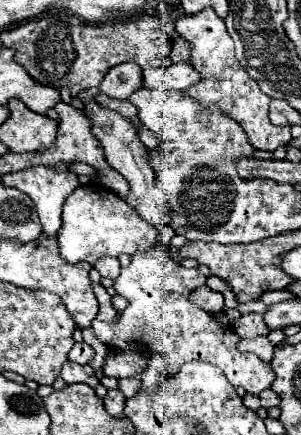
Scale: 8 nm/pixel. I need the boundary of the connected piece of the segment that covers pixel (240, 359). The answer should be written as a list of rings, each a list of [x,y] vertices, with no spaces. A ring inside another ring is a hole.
[[[154,246],[148,252],[134,254],[128,268],[120,270],[120,276],[114,280],[114,290],[122,298],[128,300],[120,320],[116,324],[94,320],[92,328],[96,338],[106,346],[138,352],[148,356],[152,352],[160,352],[166,356],[168,374],[176,374],[176,370],[192,360],[210,362],[222,368],[228,382],[238,388],[242,386],[248,394],[258,394],[274,382],[274,370],[268,362],[262,362],[252,352],[240,352],[238,342],[240,336],[232,326],[224,326],[210,312],[194,306],[190,302],[190,294],[206,284],[206,276],[198,270],[188,270],[176,264],[168,252],[168,248]]]

